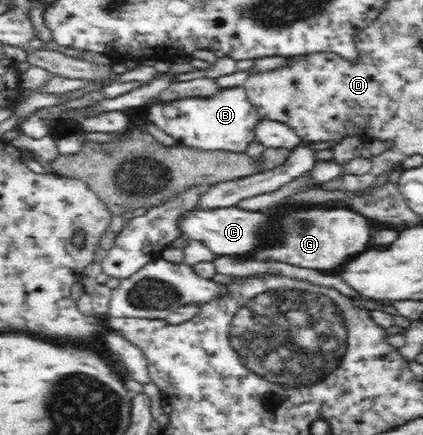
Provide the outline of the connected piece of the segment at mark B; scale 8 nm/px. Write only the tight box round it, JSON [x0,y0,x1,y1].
[147,86,261,152]

